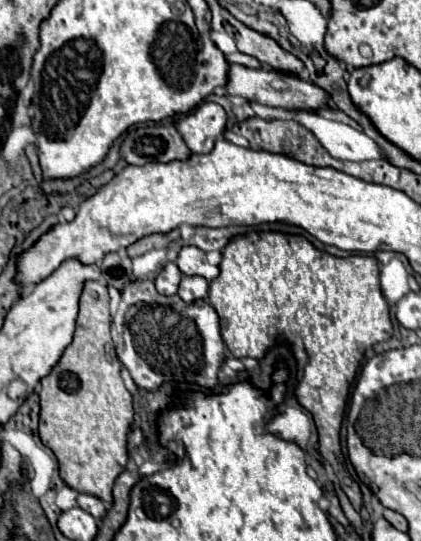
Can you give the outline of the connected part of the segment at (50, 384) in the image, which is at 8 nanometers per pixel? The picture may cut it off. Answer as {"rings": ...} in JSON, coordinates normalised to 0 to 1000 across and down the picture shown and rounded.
{"rings":[[[207,519],[192,560],[188,560],[188,590],[173,634],[154,645],[145,667],[126,678],[126,686],[97,701],[97,771],[93,771],[93,808],[97,815],[131,837],[140,852],[145,885],[178,904],[183,911],[207,911],[235,919],[240,926],[268,926],[264,904],[278,878],[297,867],[306,852],[302,837],[302,804],[316,786],[316,738],[292,712],[287,678],[273,656],[273,641],[259,616],[259,542],[254,530],[235,519]]]}

